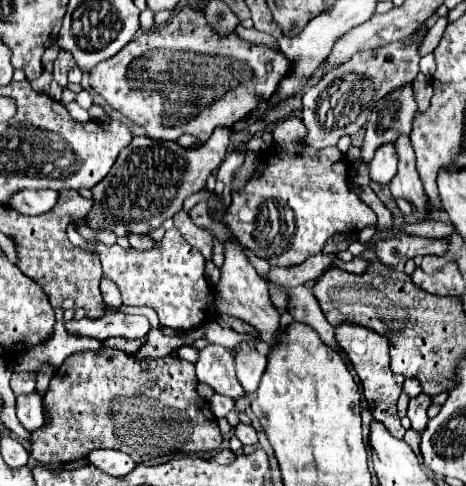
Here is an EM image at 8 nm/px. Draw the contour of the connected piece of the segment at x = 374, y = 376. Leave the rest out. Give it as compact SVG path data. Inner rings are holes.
M341 323L335 327L335 341L337 345L347 353L355 373L359 375L361 379L361 387L363 387L363 395L367 399L367 405L375 417L375 421L383 423L387 427L387 431L395 437L395 439L403 439L405 435L405 429L401 427L399 423L399 415L397 415L397 399L401 395L401 387L403 387L403 377L397 375L391 371L389 363L389 339L371 331L371 329L365 329L365 327L359 327L355 323Z

